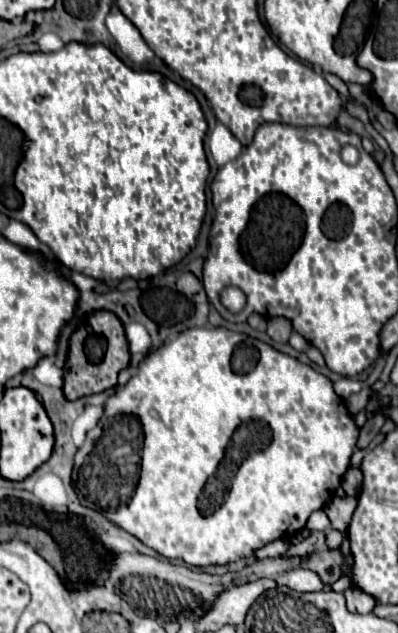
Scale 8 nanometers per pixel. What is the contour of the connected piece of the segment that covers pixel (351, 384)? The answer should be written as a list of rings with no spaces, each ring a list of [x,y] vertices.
[[[342,377],[333,384],[335,393],[342,399],[347,399],[350,395],[362,389],[362,383],[348,377]]]

